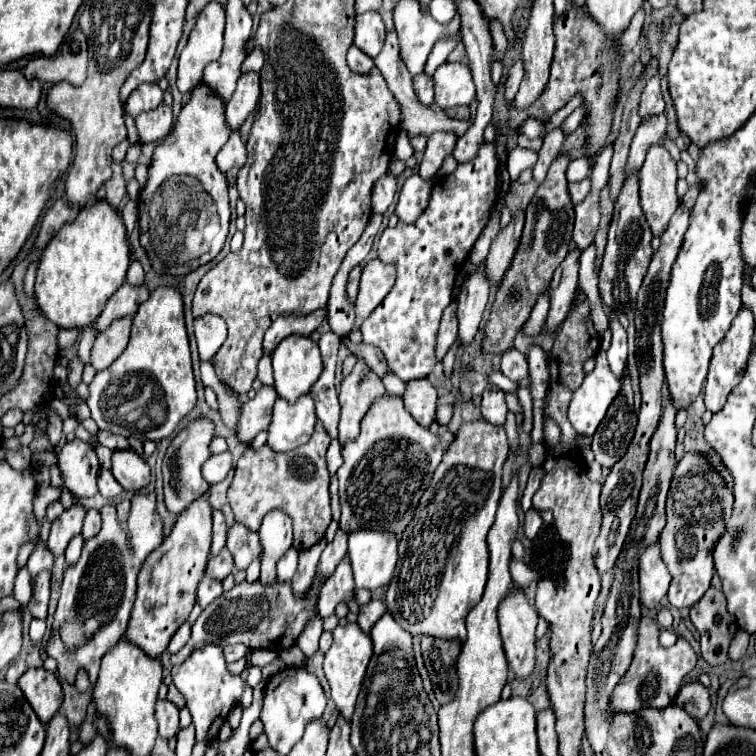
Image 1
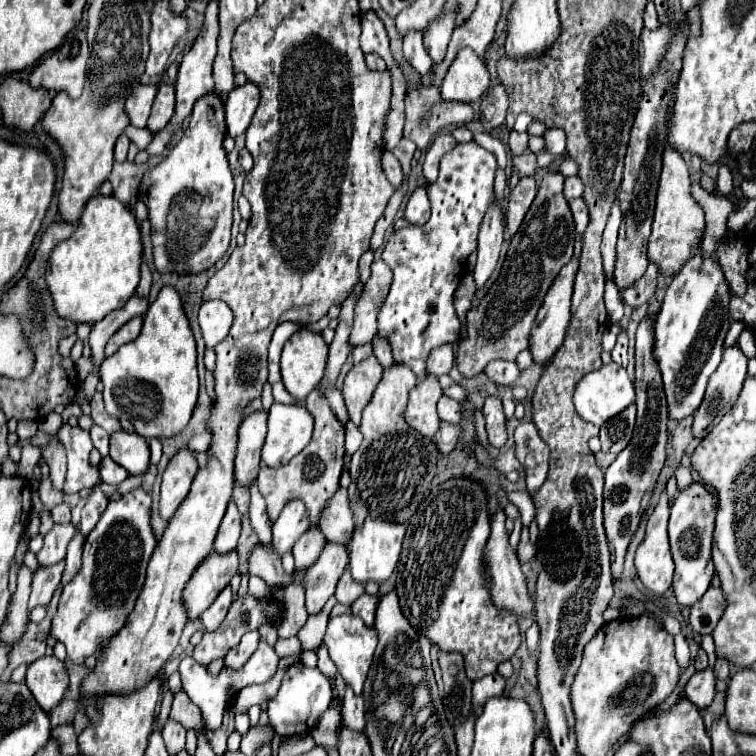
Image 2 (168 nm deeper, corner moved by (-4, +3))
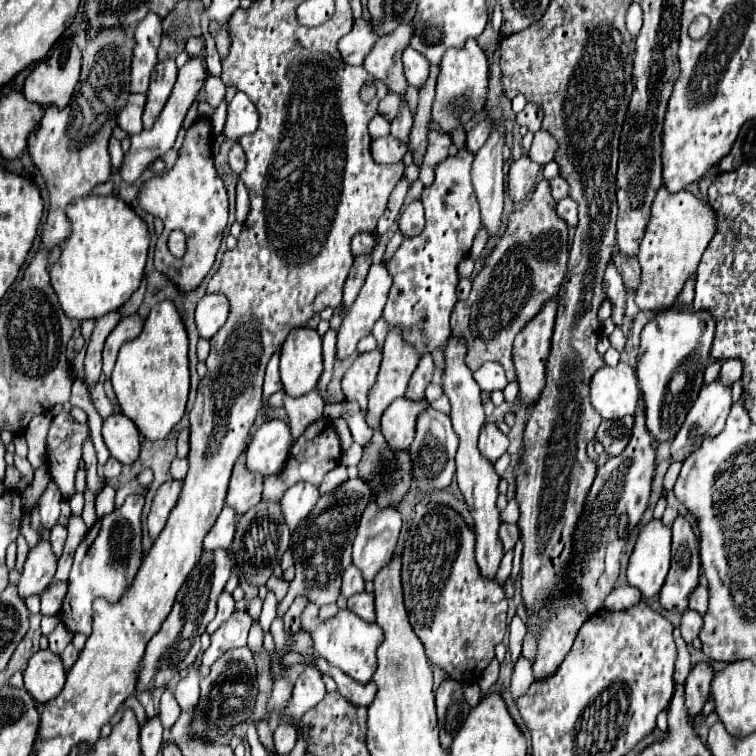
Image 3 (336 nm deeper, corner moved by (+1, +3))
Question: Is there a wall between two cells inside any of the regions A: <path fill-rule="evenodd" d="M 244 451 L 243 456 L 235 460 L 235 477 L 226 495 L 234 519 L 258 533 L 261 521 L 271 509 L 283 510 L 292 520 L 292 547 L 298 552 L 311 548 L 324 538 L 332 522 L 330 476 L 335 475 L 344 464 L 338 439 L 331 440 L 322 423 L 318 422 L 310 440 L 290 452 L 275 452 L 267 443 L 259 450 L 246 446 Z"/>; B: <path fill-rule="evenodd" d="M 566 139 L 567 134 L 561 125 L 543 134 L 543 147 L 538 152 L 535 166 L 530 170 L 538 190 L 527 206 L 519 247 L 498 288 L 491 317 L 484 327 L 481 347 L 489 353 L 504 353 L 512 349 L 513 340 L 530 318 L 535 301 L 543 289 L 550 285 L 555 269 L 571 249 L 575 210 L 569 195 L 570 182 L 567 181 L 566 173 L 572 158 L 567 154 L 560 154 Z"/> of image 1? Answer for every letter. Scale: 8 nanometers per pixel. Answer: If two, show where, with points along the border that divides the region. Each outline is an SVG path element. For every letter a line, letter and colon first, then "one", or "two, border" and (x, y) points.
A: two, border (332, 440), (325, 452), (326, 470), (330, 475)
B: two, border (560, 154), (550, 164), (545, 177), (538, 185)

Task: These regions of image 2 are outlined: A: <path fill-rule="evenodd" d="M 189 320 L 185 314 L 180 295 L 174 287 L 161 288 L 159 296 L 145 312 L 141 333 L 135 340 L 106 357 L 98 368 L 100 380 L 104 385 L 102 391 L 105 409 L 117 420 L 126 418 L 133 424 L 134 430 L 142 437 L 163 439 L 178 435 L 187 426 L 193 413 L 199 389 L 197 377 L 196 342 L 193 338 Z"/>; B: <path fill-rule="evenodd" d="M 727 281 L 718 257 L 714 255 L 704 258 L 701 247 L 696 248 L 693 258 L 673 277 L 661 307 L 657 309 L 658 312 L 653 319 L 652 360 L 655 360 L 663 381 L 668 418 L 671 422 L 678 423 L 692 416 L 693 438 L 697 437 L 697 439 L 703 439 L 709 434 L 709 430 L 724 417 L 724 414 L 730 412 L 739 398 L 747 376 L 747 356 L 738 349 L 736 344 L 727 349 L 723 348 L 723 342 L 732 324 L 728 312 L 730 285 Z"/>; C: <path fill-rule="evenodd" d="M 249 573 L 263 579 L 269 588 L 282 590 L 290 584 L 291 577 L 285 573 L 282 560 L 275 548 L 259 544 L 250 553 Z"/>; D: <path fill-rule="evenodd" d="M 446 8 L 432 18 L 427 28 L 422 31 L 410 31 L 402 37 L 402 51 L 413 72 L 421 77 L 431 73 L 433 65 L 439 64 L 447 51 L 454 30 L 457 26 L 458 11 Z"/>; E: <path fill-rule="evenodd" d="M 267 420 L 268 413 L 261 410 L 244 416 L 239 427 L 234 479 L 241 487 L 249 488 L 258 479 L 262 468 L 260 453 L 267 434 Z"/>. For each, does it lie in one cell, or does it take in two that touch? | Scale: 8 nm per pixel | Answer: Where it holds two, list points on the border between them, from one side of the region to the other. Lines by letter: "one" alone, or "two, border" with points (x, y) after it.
A: one
B: two, border (724, 349), (716, 368), (708, 376), (702, 400), (693, 415)
C: one
D: two, border (424, 30), (422, 35), (423, 48), (434, 64)
E: one

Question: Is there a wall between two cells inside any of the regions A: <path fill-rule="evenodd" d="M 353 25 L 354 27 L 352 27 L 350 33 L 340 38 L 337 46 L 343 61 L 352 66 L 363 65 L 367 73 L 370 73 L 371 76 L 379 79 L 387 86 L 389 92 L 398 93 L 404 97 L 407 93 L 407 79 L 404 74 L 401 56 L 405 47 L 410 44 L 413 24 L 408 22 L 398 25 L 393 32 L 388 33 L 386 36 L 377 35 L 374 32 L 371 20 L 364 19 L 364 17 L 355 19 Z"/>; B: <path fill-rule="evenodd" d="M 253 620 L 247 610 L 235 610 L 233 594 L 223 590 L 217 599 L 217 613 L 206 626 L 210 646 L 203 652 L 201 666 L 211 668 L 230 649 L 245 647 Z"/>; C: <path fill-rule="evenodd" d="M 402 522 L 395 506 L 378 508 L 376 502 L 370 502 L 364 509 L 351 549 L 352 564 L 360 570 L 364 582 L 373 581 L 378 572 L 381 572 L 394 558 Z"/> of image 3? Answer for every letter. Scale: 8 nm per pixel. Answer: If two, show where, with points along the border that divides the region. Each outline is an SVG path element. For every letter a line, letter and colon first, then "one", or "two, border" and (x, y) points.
A: two, border (379, 36), (363, 59), (363, 64)
B: two, border (235, 610), (223, 623), (210, 635)
C: one

